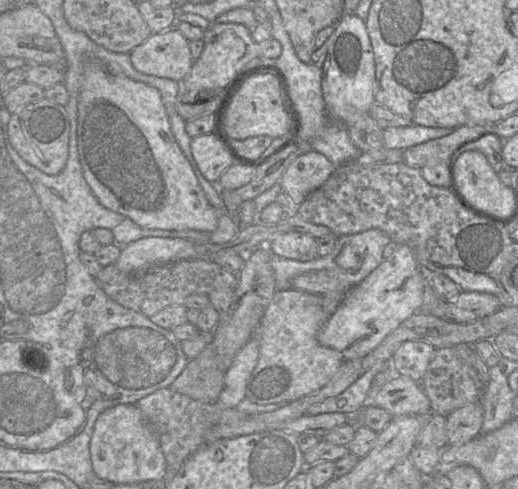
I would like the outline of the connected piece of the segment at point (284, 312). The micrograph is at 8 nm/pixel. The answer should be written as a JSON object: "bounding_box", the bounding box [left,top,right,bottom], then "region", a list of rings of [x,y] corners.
{"bounding_box":[246,289,343,405],"region":[[[300,289],[277,290],[256,329],[259,358],[246,385],[247,399],[260,405],[291,403],[327,385],[343,358],[317,340],[326,320],[320,295]]]}

